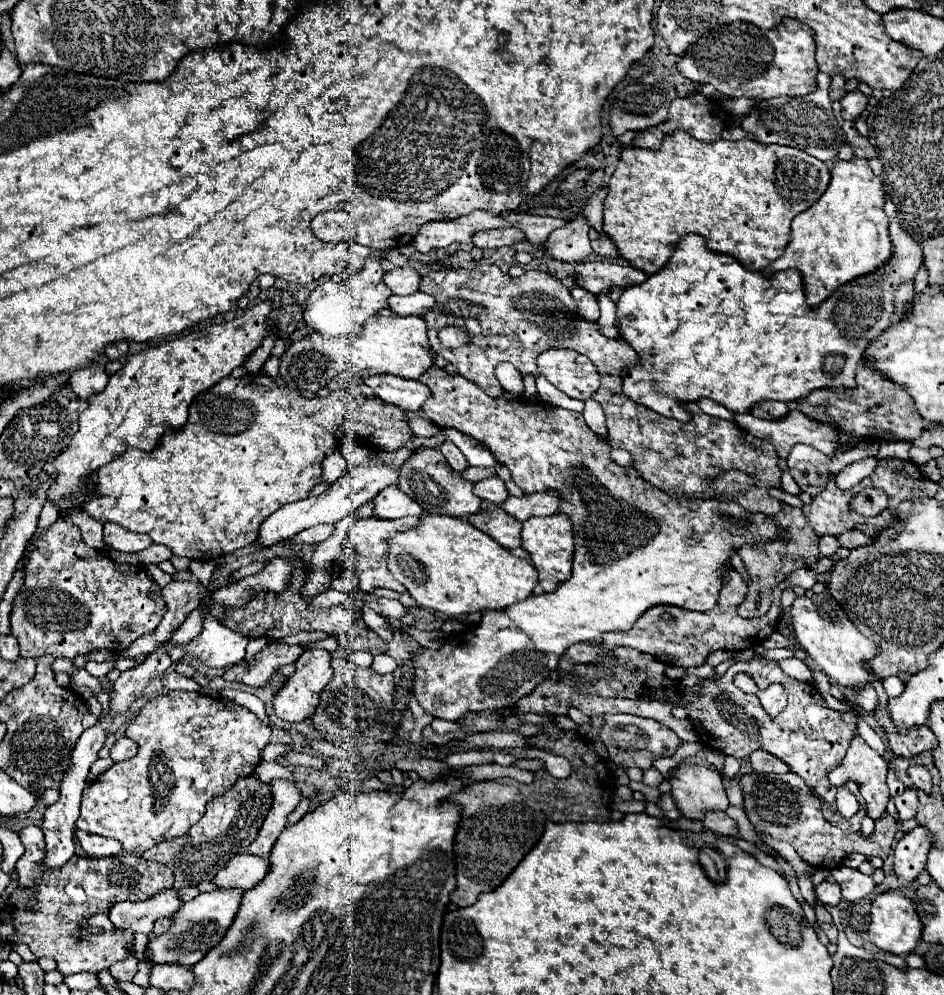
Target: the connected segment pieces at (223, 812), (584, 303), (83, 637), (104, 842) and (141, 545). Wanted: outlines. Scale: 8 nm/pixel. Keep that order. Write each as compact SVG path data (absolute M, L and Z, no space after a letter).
M248 776L240 778L226 796L220 796L218 800L212 800L206 806L206 814L198 824L190 828L186 836L180 836L176 840L166 840L164 844L158 844L150 850L146 850L142 856L146 860L153 860L164 866L168 866L176 882L174 886L188 886L192 884L192 874L196 876L214 876L228 860L232 854L246 852L246 848L258 838L260 826L270 810L272 796L270 796L270 786L260 782L258 776Z
M574 288L572 290L572 296L576 300L576 310L578 314L584 318L584 320L590 320L590 322L596 322L598 316L600 316L600 308L598 308L598 302L596 302L596 296L586 292L584 288Z
M60 518L46 528L24 554L24 586L14 598L10 612L10 628L20 644L20 656L38 658L42 654L52 654L56 658L74 658L100 648L122 652L138 636L154 632L166 612L164 602L148 596L148 592L160 592L160 588L148 578L144 566L114 562L104 552L90 548L82 540L78 526Z
M76 830L76 838L78 838L82 850L88 856L94 856L94 858L114 856L114 854L118 854L122 850L118 840L114 840L114 838L104 838L104 836L98 836L98 834L88 834L88 832L82 832L82 830Z
M112 522L104 524L104 542L110 548L120 550L120 552L140 552L152 544L150 536L130 532L130 530L122 528L120 524L112 524Z

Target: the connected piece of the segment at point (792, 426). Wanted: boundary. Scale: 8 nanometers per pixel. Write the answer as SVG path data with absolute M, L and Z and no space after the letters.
M790 410L782 420L762 420L762 418L756 418L752 414L734 414L734 422L742 430L746 430L750 434L754 434L758 438L770 440L774 444L774 448L776 448L776 452L778 452L780 458L786 458L790 454L792 446L798 444L798 442L800 444L808 444L808 446L820 450L822 454L830 456L840 442L848 440L848 436L838 436L838 432L834 432L834 428L830 428L828 424L818 424L818 422L810 420L808 416L802 416L802 412L798 412L798 410Z

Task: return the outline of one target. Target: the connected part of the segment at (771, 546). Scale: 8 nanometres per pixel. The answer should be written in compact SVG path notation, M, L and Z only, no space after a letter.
M782 504L782 510L774 514L774 520L778 522L780 534L778 540L764 542L764 544L744 544L738 548L738 556L746 564L746 572L750 576L750 586L746 600L736 608L742 618L754 618L754 616L764 616L770 608L772 600L772 588L780 580L784 580L792 570L798 568L810 568L818 562L818 534L806 524L806 516L802 514L800 508L794 508L790 504Z

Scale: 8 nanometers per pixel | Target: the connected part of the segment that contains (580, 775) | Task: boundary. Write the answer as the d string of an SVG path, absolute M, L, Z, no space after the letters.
M554 722L546 724L546 730L528 738L528 744L540 750L548 750L552 754L564 756L572 764L572 774L564 780L552 778L544 768L534 772L532 784L522 784L516 780L484 780L472 782L460 792L452 794L450 800L460 808L460 822L454 838L454 856L456 856L456 890L450 894L450 900L464 908L474 904L476 896L482 892L490 892L500 886L506 876L518 866L518 862L534 848L544 832L544 824L550 818L552 822L608 822L610 820L610 802L614 796L614 774L606 760L588 766L582 756L588 752L588 744L576 732L564 732Z

